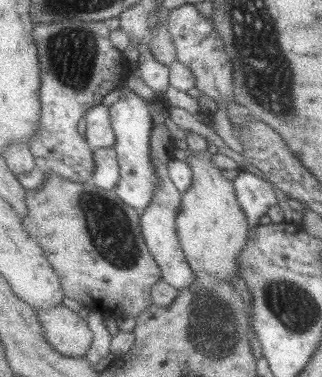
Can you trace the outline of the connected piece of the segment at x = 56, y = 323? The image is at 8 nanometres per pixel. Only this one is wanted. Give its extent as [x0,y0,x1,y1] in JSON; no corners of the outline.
[36,303,93,357]

